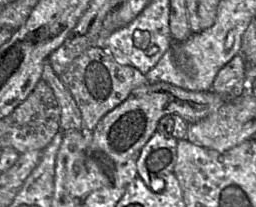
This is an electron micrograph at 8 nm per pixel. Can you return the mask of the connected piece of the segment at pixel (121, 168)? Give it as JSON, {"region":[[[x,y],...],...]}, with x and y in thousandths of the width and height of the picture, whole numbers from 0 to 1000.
{"region":[[[574,401],[523,430],[500,473],[441,531],[406,556],[355,638],[355,681],[375,725],[438,783],[434,865],[465,908],[492,908],[539,855],[535,773],[563,700],[613,638],[621,585],[652,556],[699,556],[734,599],[766,594],[844,541],[883,493],[828,440],[734,440],[660,401]]]}

